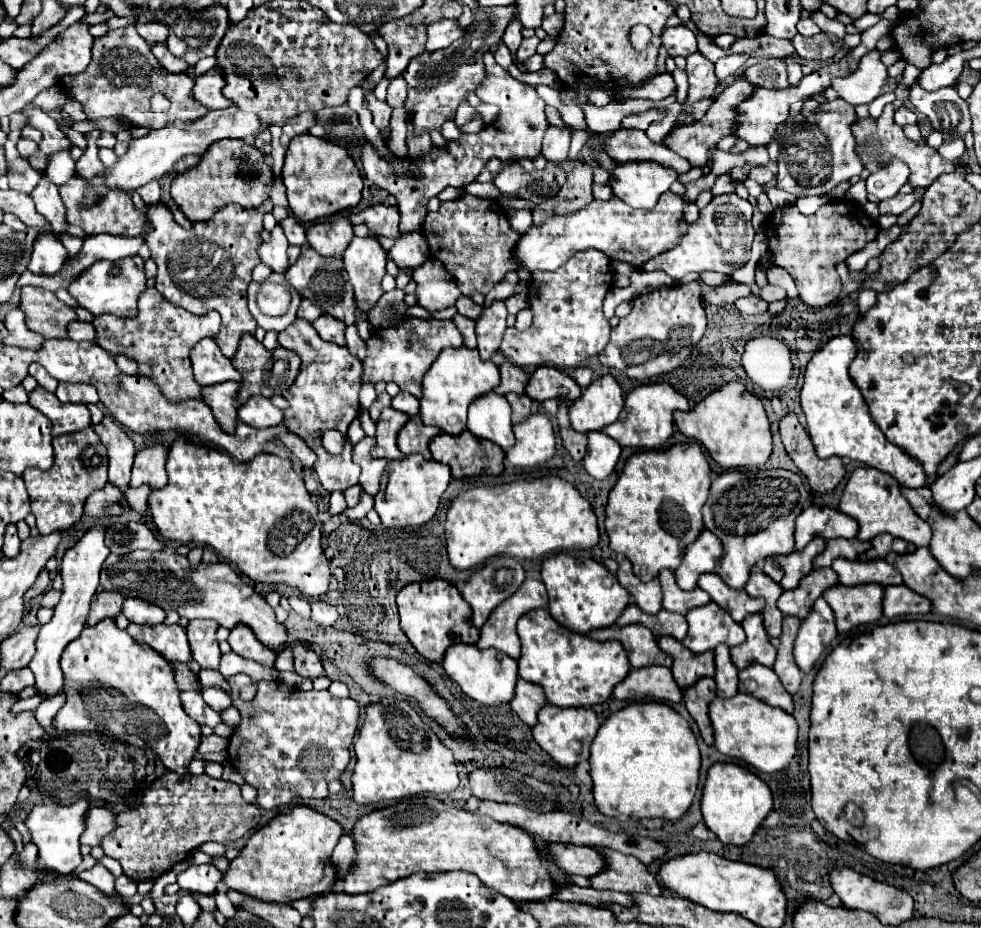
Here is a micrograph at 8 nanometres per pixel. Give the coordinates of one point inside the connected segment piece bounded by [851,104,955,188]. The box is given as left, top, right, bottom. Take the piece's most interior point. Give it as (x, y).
(879, 140)

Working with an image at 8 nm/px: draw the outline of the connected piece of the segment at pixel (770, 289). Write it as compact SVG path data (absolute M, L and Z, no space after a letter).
M765 286L765 288L761 288L761 294L759 294L765 302L775 302L775 300L785 300L787 298L787 292L783 290L783 288L779 288L779 286Z

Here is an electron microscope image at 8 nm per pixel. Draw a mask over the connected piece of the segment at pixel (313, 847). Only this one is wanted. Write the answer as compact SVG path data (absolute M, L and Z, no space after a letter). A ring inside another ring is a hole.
M291 806L289 814L277 814L263 828L251 834L237 858L231 860L223 882L237 892L263 902L287 904L311 894L329 892L335 882L331 852L343 834L341 824L309 806Z

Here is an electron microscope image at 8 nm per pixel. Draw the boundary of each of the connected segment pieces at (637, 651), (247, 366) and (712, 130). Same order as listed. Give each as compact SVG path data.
M609 626L609 628L589 632L589 638L599 640L599 642L619 640L625 646L627 658L633 668L645 668L653 664L665 666L665 668L673 666L673 660L669 658L669 654L665 654L657 646L653 632L649 632L645 626L623 626L623 628Z
M243 334L239 350L237 350L237 354L233 356L231 362L243 376L243 382L241 382L241 388L239 388L239 394L237 394L239 404L245 404L255 394L261 394L261 396L267 396L267 398L277 396L277 394L281 396L283 392L287 392L291 388L291 384L297 378L299 366L301 366L301 358L293 350L277 348L275 352L269 352L253 334Z
M737 76L737 78L733 80L733 84L727 86L727 88L713 100L713 104L709 106L707 114L705 114L701 120L697 120L697 122L691 124L691 126L679 126L679 128L675 128L675 130L667 136L665 144L667 144L673 152L677 152L681 158L689 160L691 166L703 168L703 166L709 162L707 152L709 152L723 136L733 134L733 130L737 128L737 116L739 116L739 114L737 114L737 106L739 106L741 102L745 102L747 98L751 98L753 92L755 92L755 88L757 88L755 84L751 84L751 82L747 82L745 78Z

